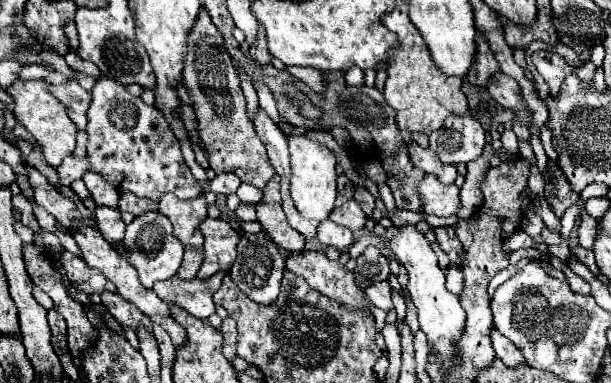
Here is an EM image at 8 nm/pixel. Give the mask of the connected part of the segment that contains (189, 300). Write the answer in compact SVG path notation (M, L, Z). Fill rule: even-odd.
M222 271L210 279L192 279L192 281L182 281L174 275L168 281L168 285L158 285L156 295L170 307L178 305L198 319L208 319L216 311L212 295L220 289L224 275L226 273Z

